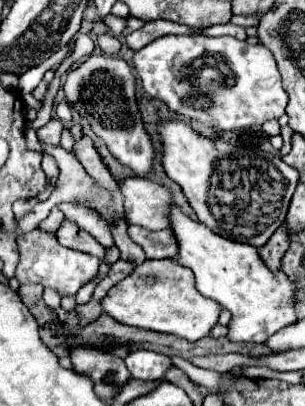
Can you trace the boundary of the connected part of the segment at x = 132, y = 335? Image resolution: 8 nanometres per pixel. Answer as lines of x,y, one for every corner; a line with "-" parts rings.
29,284
29,286
19,286
19,296
23,300
23,304
29,308
29,312
33,314
33,318
37,320
39,324
39,336
41,340
49,346
49,348
55,348
55,346
67,346
69,350
77,348
77,346
89,346
89,348
97,348
97,350
103,350
103,352
109,352
113,356
119,356
119,358
125,358
129,352
135,352
135,350
153,350
153,352
161,352
161,354
167,354
167,356
181,356
185,360
189,358
195,358
195,356
211,356
211,354
229,354
229,352
239,352
239,354
245,354
245,356
263,356
263,354
271,354
271,350
263,344
235,344
235,342
229,342
227,338
211,338
211,336
205,336
197,342
189,342
189,340
183,340
183,338
177,338
177,336
171,336
171,334
161,334
161,332
153,332
153,330
143,330
143,328
131,328
131,326
123,326
119,322
115,322
109,314
101,314
95,322
89,322
85,326
81,326
81,318
75,310
71,312
65,312
63,308
59,310
53,310
49,308
43,300
41,300
41,292
43,288
39,284

